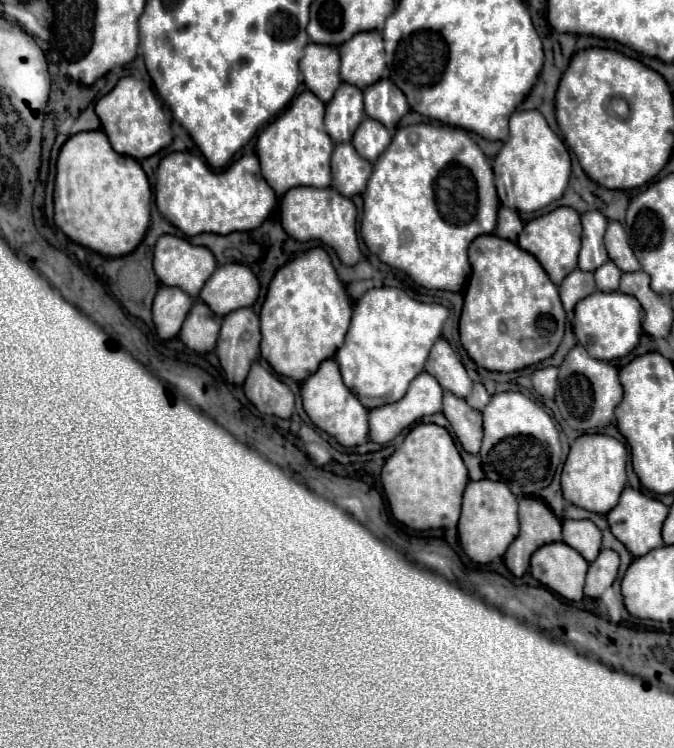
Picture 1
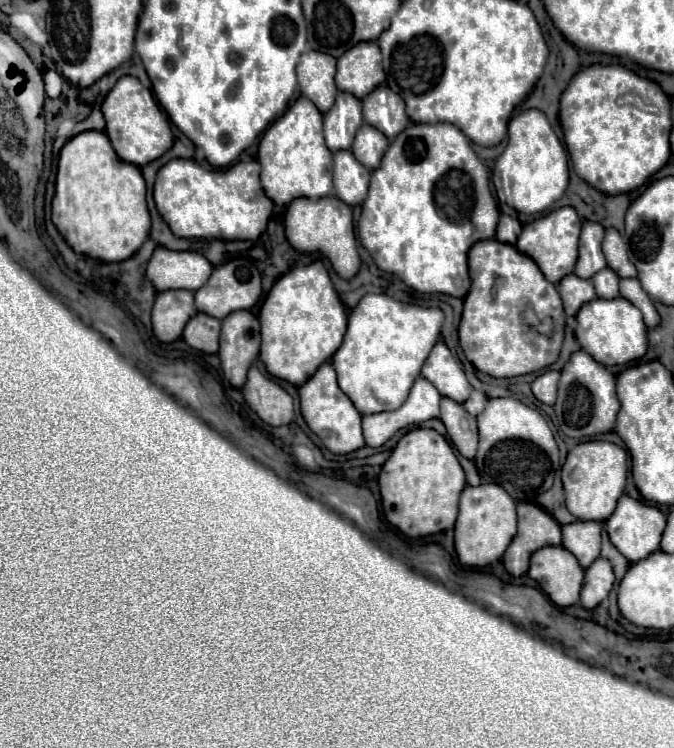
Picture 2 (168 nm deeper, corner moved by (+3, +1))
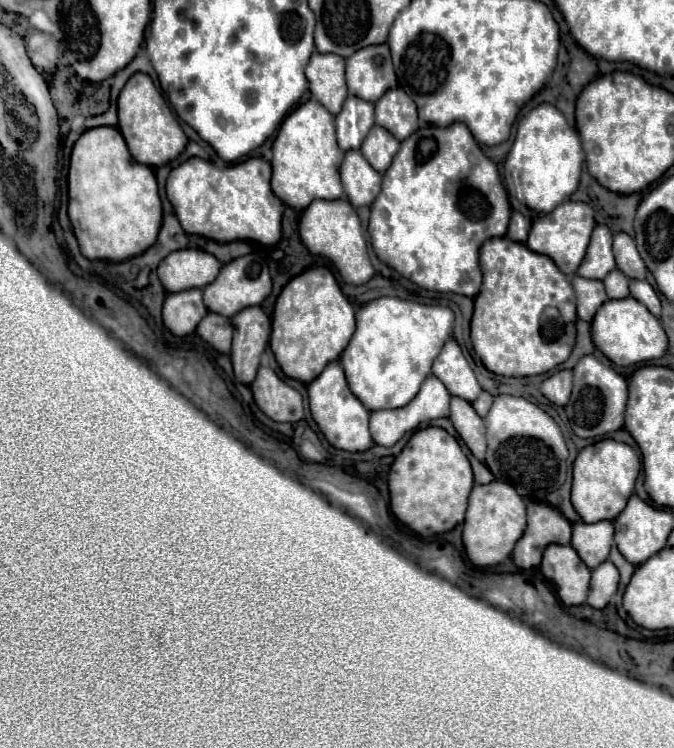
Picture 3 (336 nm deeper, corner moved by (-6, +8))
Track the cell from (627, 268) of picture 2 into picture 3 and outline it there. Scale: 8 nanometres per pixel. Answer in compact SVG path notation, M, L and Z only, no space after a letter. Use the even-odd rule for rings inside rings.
M616 233L614 235L614 255L618 269L630 277L630 279L644 279L646 277L646 265L642 263L636 243L628 233Z

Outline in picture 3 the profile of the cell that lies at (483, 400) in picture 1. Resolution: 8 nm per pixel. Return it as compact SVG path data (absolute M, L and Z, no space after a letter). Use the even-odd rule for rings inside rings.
M482 391L482 395L472 403L472 407L476 409L476 413L478 413L480 417L484 417L484 415L488 413L488 409L492 407L492 401L494 401L494 397L492 397L488 391Z

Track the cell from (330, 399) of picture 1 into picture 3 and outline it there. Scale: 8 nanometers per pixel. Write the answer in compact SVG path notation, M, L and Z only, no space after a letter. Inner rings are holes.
M338 361L328 363L326 369L322 371L322 375L318 375L318 379L314 379L308 385L308 401L310 401L312 417L318 423L320 431L324 433L324 437L328 439L330 445L334 445L336 449L352 451L352 453L354 451L366 451L368 447L374 445L370 431L368 431L370 411L350 391L346 377L344 377L344 369L340 367Z

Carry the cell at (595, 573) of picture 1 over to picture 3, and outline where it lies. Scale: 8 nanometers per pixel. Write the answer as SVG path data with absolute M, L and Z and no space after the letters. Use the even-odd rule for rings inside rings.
M606 561L600 563L596 569L592 569L592 581L590 581L590 593L588 593L588 605L596 609L604 609L610 601L610 597L618 589L618 569L614 563Z

